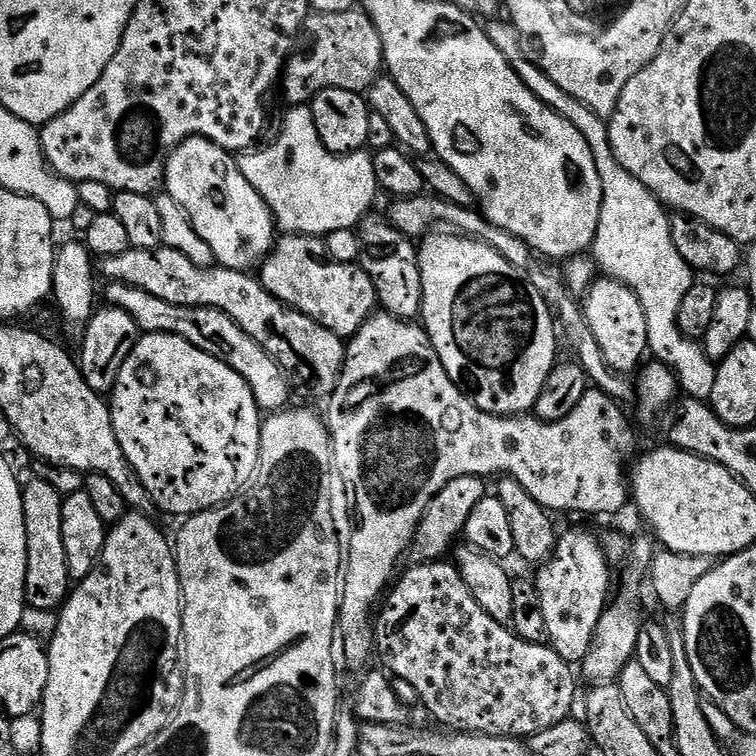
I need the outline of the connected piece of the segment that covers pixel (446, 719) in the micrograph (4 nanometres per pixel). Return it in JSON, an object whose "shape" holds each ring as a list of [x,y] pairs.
{"shape":[[[420,562],[417,565],[405,576],[403,573],[387,593],[384,613],[382,608],[378,616],[376,652],[378,660],[380,656],[383,667],[396,680],[414,686],[419,703],[428,707],[429,714],[440,723],[437,725],[452,732],[531,738],[535,732],[558,726],[558,722],[573,715],[576,676],[569,661],[563,660],[548,644],[526,642],[511,627],[490,618],[490,614],[478,606],[455,563]]]}

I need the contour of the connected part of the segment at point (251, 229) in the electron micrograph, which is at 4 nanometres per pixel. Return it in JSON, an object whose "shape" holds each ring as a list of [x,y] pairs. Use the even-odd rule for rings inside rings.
{"shape":[[[191,136],[174,149],[168,158],[168,169],[164,172],[162,184],[167,195],[172,196],[174,202],[178,202],[186,210],[194,230],[198,230],[198,238],[202,238],[202,242],[210,246],[212,259],[219,267],[251,273],[259,269],[276,247],[278,223],[268,208],[268,203],[260,197],[258,190],[254,190],[254,186],[250,186],[246,174],[242,174],[237,157],[225,148],[219,148],[205,136]]]}

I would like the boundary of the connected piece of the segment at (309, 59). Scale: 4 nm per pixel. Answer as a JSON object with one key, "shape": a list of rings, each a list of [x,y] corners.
{"shape":[[[353,10],[326,14],[313,11],[304,24],[296,51],[284,65],[282,89],[292,106],[307,105],[312,97],[327,88],[364,94],[381,79],[385,68],[384,43],[367,12]]]}

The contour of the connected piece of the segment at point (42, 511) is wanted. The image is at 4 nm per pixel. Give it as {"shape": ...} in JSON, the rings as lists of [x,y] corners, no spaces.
{"shape":[[[32,480],[22,488],[22,510],[26,522],[26,566],[27,607],[38,610],[56,610],[68,599],[70,577],[66,562],[66,546],[62,543],[62,506],[64,496],[48,480]]]}

